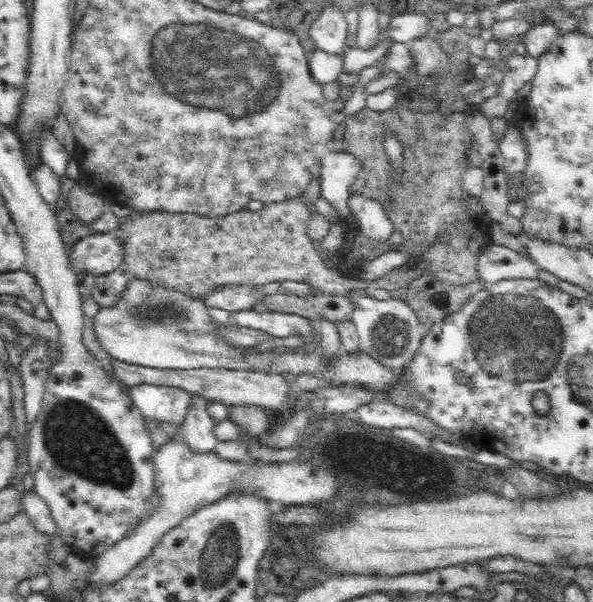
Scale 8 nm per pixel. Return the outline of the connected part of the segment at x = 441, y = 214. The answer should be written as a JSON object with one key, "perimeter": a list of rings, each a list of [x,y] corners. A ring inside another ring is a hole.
{"perimeter":[[[448,24],[448,27],[444,31],[438,31],[437,42],[440,45],[440,50],[444,53],[444,56],[447,57],[447,62],[443,68],[438,68],[433,72],[430,72],[427,75],[427,81],[429,81],[429,92],[426,92],[422,86],[411,87],[408,91],[404,91],[402,94],[398,94],[395,97],[395,101],[392,106],[389,108],[384,108],[382,111],[372,109],[372,103],[366,108],[361,109],[351,115],[350,117],[345,118],[337,131],[337,139],[339,145],[344,145],[343,151],[348,152],[354,159],[357,160],[359,165],[359,170],[357,176],[353,179],[353,182],[348,186],[348,195],[349,199],[352,197],[363,197],[364,199],[371,199],[372,201],[377,201],[384,208],[385,214],[388,216],[390,223],[393,225],[392,235],[388,239],[375,239],[372,234],[368,234],[368,230],[364,228],[362,220],[360,220],[360,214],[358,212],[353,212],[350,209],[350,212],[353,214],[353,218],[350,218],[348,221],[343,222],[344,227],[344,243],[342,243],[341,248],[337,252],[337,256],[341,259],[341,264],[338,265],[339,273],[342,277],[354,278],[356,279],[359,273],[364,271],[364,268],[370,266],[374,261],[378,260],[382,255],[385,255],[389,252],[396,252],[404,256],[406,263],[403,267],[410,268],[412,270],[422,270],[423,274],[432,275],[432,278],[440,283],[447,285],[448,287],[460,287],[466,288],[468,285],[481,281],[481,268],[480,268],[480,259],[482,253],[485,253],[488,246],[492,245],[492,237],[488,235],[489,232],[489,222],[492,221],[492,216],[488,215],[486,208],[484,208],[484,202],[480,200],[479,196],[472,195],[466,191],[464,188],[464,175],[468,173],[470,169],[470,151],[474,148],[474,132],[472,132],[472,122],[470,119],[474,117],[474,113],[479,113],[479,106],[472,105],[472,102],[468,101],[468,96],[462,93],[462,87],[468,83],[468,73],[470,73],[470,67],[475,62],[475,58],[470,52],[470,39],[472,39],[472,31],[470,27],[467,27],[466,24],[462,25],[451,25]],[[386,139],[395,139],[401,147],[401,152],[399,153],[399,159],[401,162],[398,164],[392,155],[386,152],[384,148],[384,141]]]}

